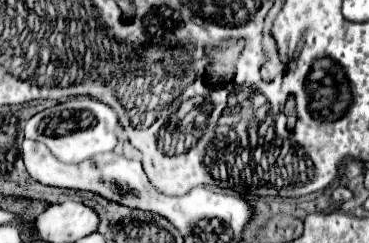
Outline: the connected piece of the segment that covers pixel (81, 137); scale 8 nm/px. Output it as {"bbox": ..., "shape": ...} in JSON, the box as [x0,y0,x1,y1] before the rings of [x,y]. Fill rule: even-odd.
{"bbox":[26,98,120,162],"shape":[[[78,98],[70,102],[62,102],[48,110],[38,112],[26,124],[26,138],[38,140],[50,148],[50,152],[62,162],[82,162],[88,156],[112,152],[118,144],[118,130],[120,122],[114,110],[98,100],[92,98]]]}

